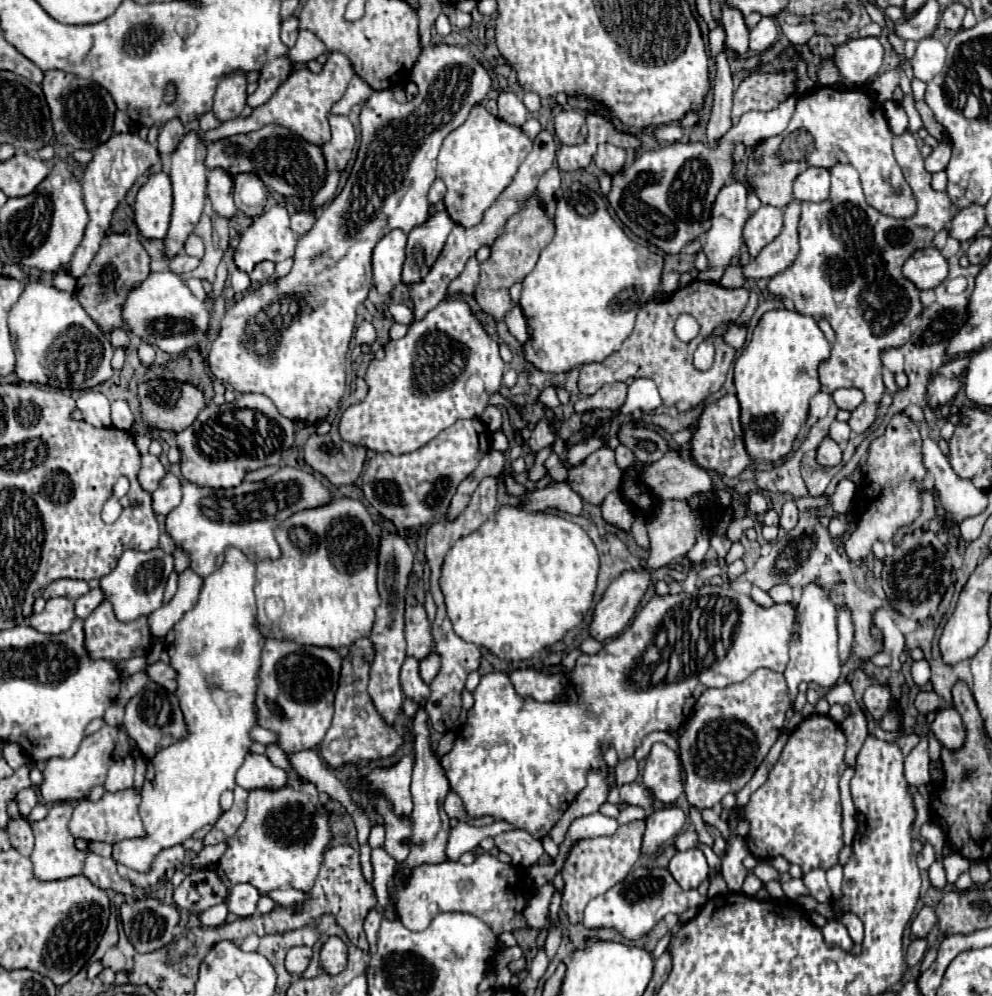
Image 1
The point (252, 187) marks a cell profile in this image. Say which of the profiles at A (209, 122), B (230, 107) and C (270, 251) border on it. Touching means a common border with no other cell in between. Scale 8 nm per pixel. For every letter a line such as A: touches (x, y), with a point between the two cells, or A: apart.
A: apart
B: apart
C: touches (261, 214)

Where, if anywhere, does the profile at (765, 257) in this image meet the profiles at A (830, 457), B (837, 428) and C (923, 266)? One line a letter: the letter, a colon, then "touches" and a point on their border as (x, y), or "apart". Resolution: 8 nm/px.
A: apart
B: apart
C: apart

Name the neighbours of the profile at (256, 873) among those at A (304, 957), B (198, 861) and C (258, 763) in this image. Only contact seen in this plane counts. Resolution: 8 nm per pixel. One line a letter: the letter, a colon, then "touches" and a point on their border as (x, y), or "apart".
A: apart
B: touches (223, 852)
C: touches (271, 788)

